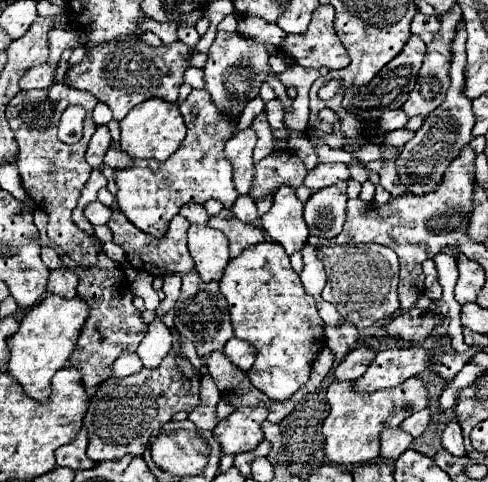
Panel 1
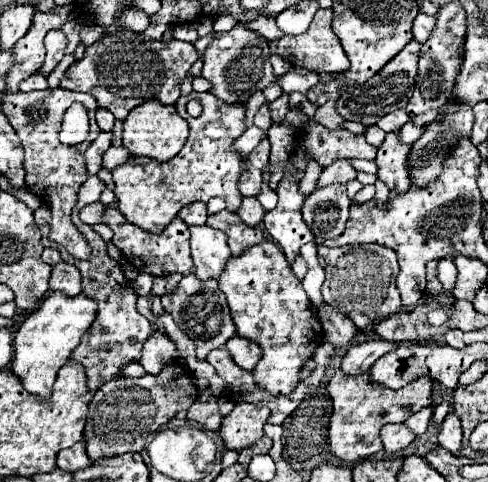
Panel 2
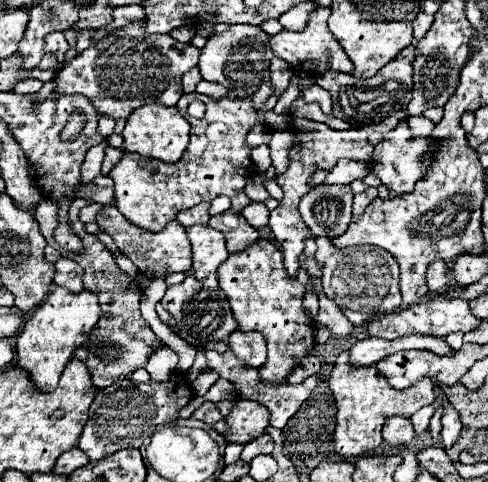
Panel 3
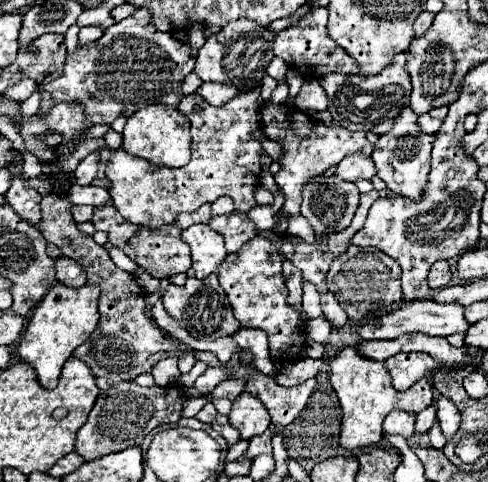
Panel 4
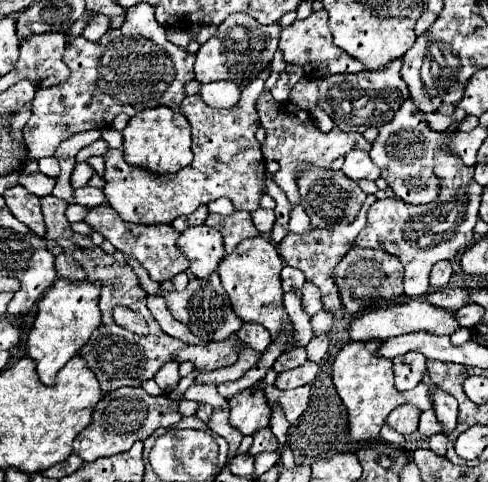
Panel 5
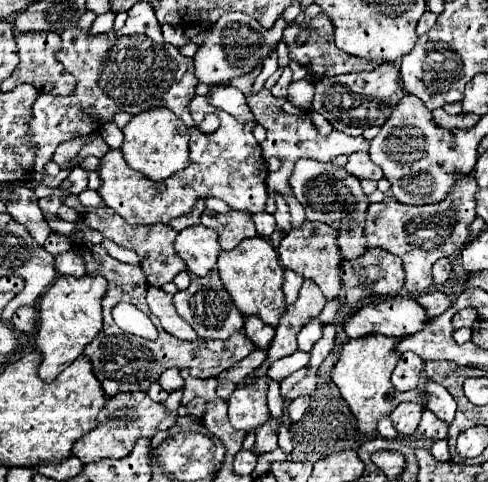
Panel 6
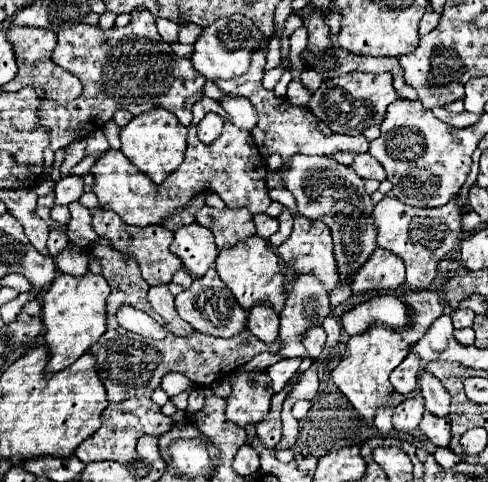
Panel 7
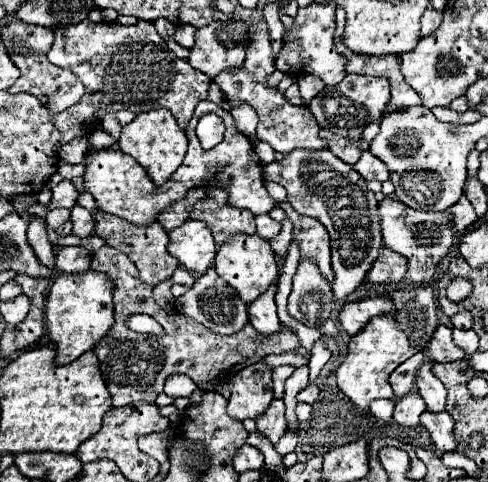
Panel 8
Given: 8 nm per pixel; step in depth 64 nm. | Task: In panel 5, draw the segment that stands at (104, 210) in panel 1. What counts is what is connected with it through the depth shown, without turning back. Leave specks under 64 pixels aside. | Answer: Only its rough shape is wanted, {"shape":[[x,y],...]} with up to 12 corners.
{"shape":[[70,204],[66,218],[70,222],[80,222],[86,218],[90,208]]}

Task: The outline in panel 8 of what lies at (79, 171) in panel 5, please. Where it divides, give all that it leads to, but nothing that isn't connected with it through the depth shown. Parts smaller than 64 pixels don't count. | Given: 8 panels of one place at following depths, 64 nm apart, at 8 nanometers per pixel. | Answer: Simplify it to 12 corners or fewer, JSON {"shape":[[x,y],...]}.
{"shape":[[62,180],[51,189],[48,210],[71,209],[78,190],[72,180]]}

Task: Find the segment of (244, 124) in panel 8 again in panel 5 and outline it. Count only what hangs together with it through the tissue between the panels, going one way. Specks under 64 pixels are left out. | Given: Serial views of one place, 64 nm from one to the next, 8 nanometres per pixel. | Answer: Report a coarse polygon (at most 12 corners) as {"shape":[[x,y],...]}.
{"shape":[[234,82],[202,84],[200,96],[216,108],[234,106],[240,88]]}

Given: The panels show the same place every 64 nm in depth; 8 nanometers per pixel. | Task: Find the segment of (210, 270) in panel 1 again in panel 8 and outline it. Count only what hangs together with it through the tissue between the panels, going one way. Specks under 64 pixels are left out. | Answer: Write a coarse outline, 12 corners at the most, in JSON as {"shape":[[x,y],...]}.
{"shape":[[190,220],[168,232],[168,252],[194,274],[216,256],[212,232]]}

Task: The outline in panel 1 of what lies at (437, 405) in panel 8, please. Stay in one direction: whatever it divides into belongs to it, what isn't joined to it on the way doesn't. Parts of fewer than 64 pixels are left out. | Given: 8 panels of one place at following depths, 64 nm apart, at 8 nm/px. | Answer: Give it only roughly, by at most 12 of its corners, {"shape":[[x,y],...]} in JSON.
{"shape":[[452,420],[442,432],[442,446],[454,456],[466,456],[462,430]]}

